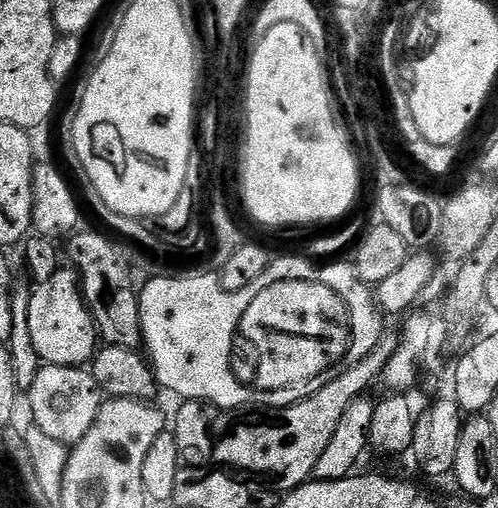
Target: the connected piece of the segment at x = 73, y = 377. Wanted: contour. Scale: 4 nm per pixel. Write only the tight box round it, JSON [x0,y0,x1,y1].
[28,363,104,449]

